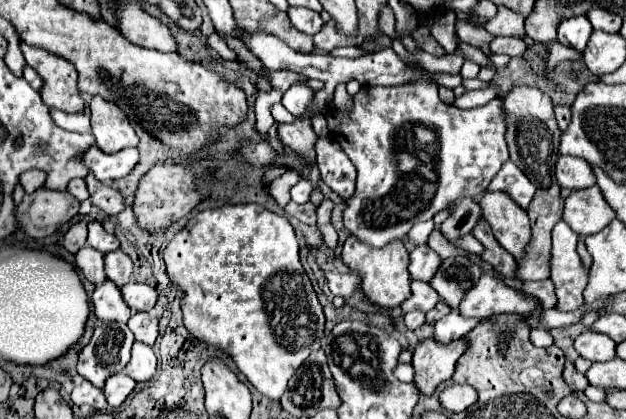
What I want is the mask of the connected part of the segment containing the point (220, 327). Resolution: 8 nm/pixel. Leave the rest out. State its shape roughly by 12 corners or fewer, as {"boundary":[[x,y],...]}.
{"boundary":[[205,209],[163,257],[189,335],[279,399],[325,335],[289,219]]}

